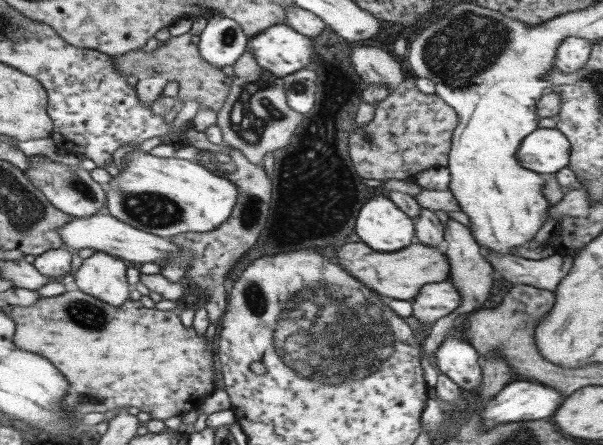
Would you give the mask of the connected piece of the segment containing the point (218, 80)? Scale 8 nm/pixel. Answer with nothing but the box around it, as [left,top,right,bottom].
[111,32,229,113]

